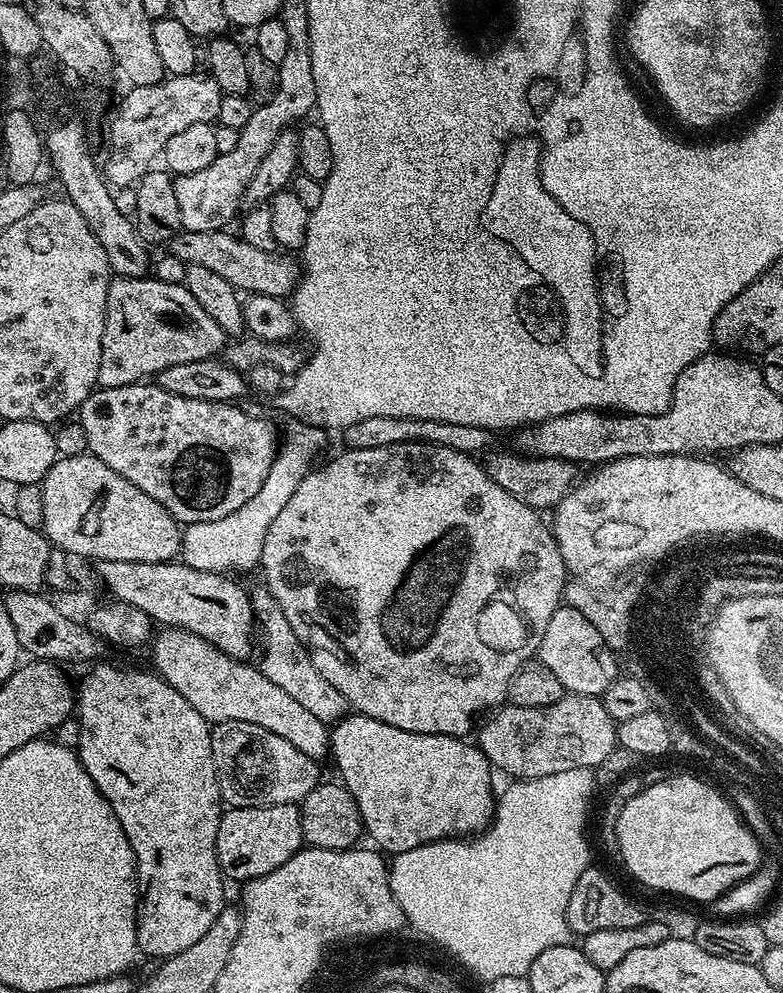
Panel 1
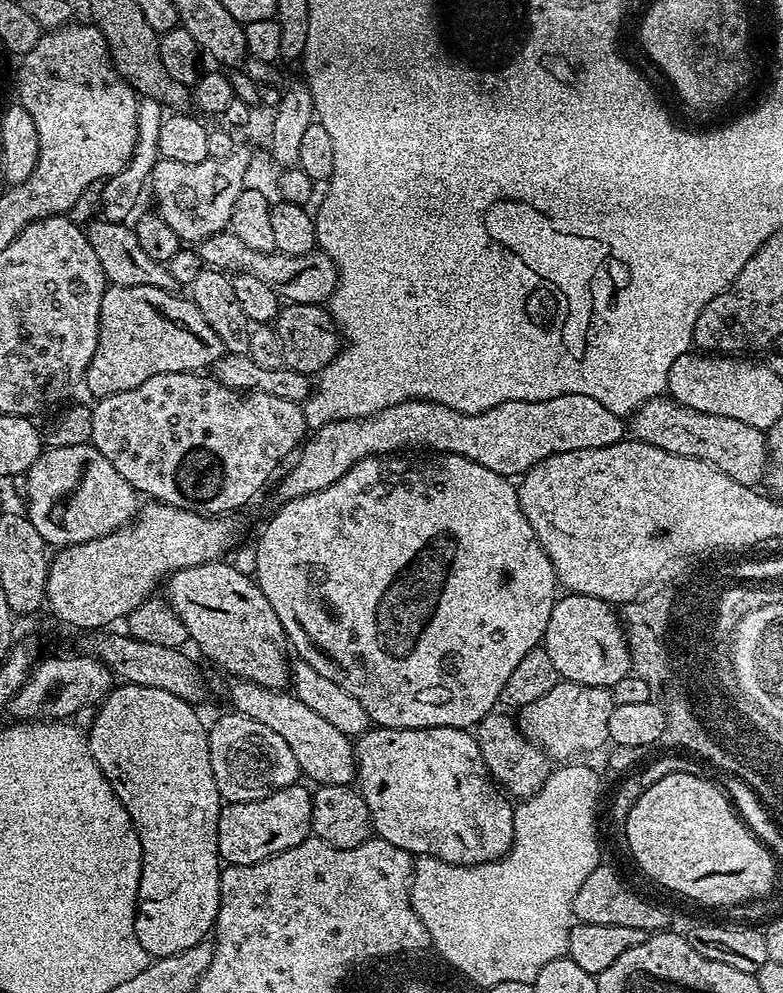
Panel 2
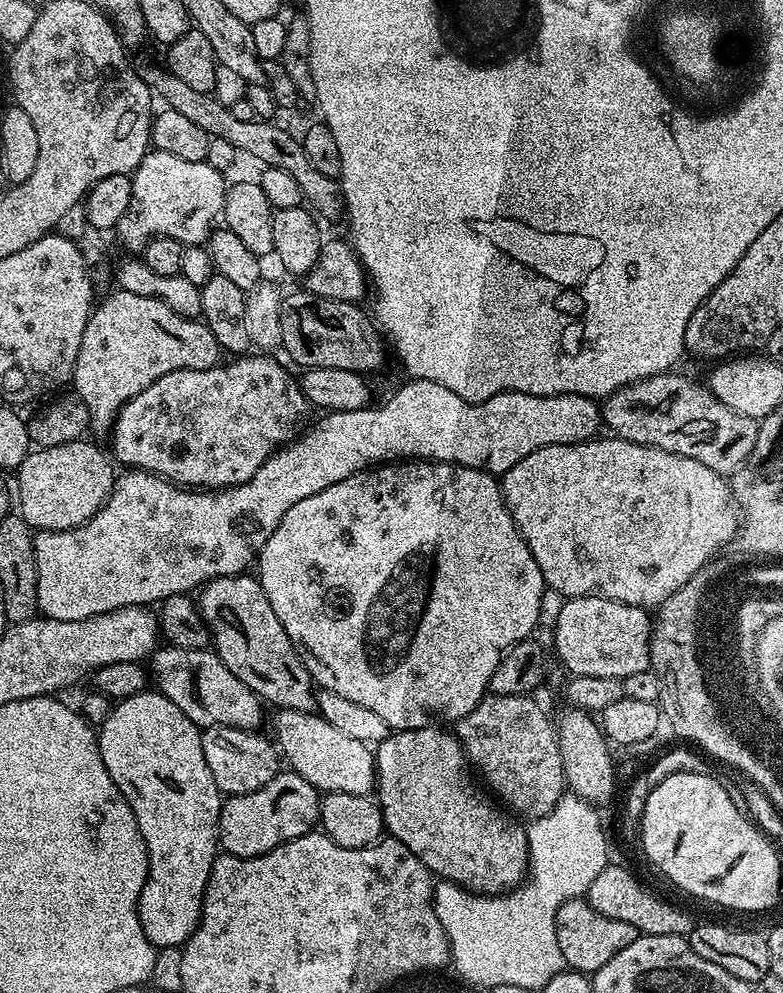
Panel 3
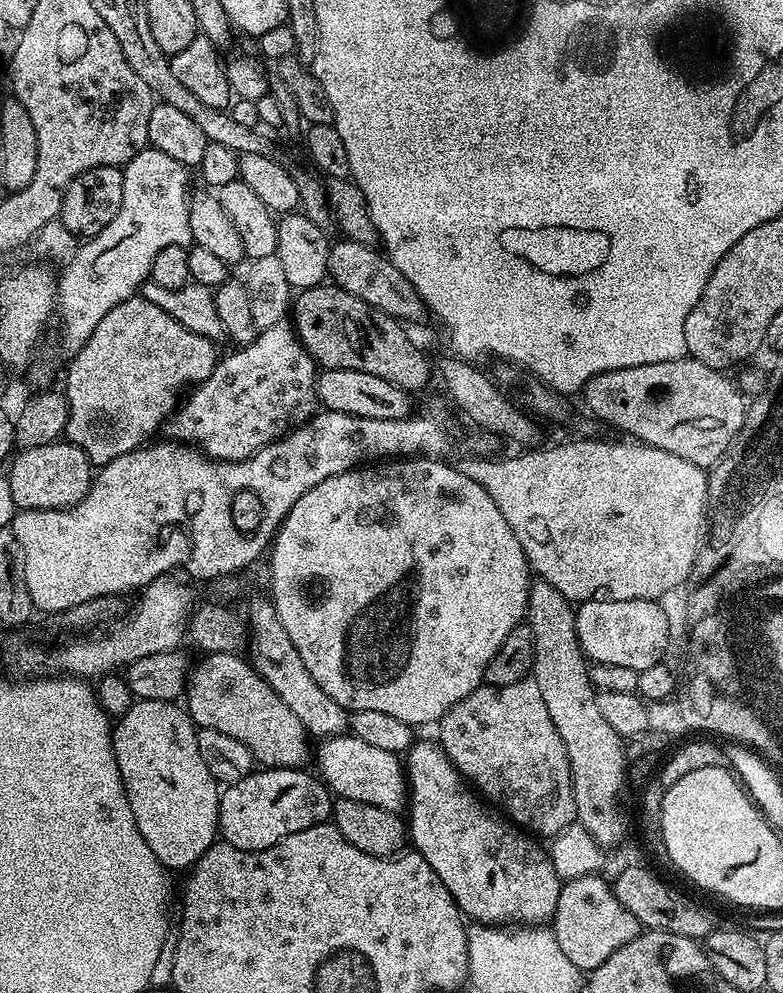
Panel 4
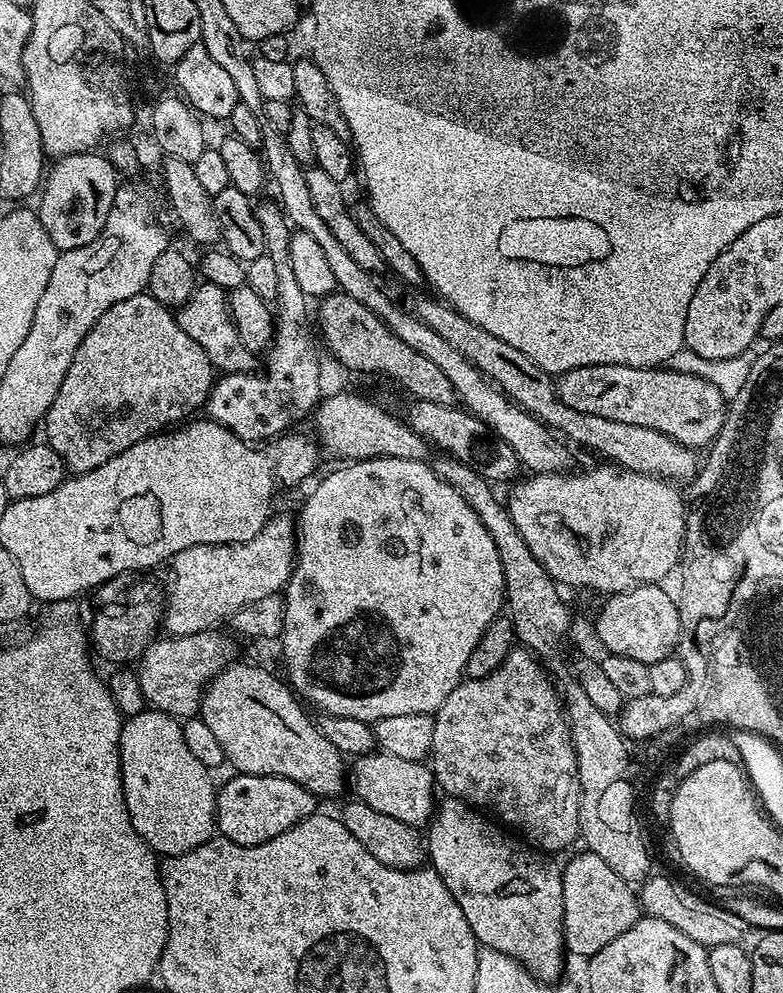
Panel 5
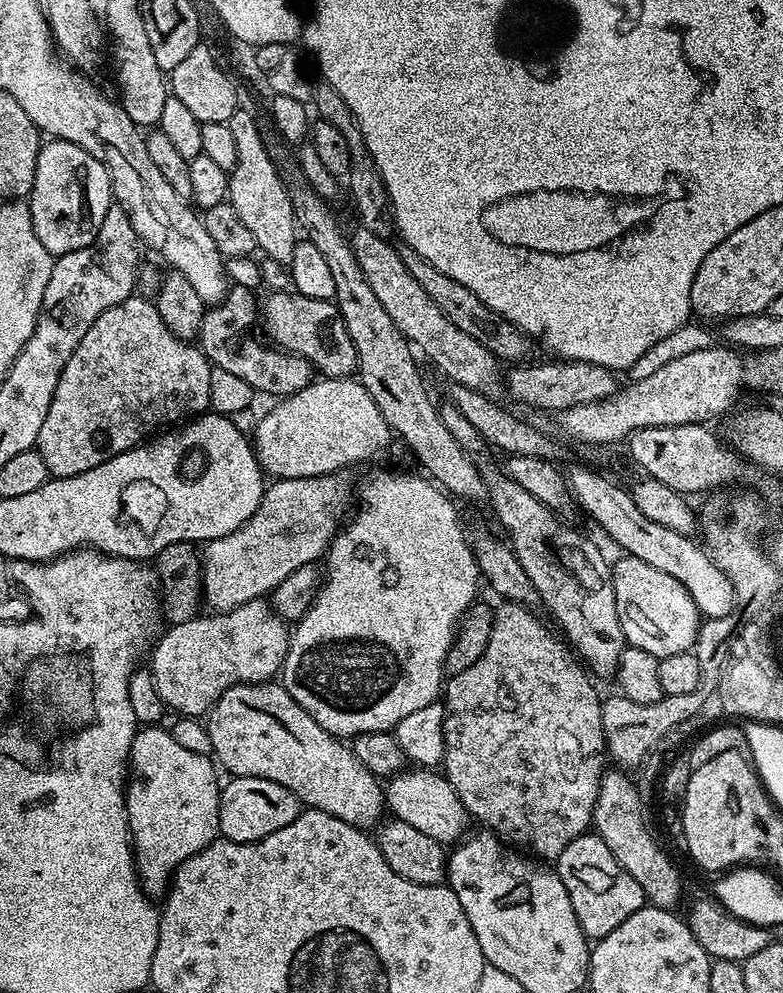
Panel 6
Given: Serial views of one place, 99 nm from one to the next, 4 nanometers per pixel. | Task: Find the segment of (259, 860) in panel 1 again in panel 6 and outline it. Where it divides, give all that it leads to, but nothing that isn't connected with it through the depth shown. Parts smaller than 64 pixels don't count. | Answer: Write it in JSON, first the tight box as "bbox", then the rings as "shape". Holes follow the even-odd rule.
{"bbox":[220,776,301,844],"shape":[[[232,776],[229,781],[220,790],[220,836],[225,840],[253,844],[274,834],[274,830],[282,830],[282,826],[290,826],[301,814],[299,798],[278,782],[257,776]]]}

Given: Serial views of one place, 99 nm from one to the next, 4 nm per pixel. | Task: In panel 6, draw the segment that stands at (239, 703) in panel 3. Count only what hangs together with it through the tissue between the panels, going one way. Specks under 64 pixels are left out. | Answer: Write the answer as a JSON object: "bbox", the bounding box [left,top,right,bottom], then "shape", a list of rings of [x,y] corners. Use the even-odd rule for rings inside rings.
{"bbox":[206,683,386,830],"shape":[[[283,683],[239,684],[226,690],[212,711],[207,713],[206,727],[212,743],[211,755],[228,774],[257,776],[278,782],[278,786],[286,786],[286,790],[293,792],[301,805],[316,808],[361,830],[375,829],[381,823],[386,812],[381,781],[370,770],[366,770],[366,766],[360,763],[343,739],[332,736],[322,730],[318,722],[314,722],[314,718],[310,718],[310,714],[306,714],[306,710],[302,710],[294,698],[290,698]]]}

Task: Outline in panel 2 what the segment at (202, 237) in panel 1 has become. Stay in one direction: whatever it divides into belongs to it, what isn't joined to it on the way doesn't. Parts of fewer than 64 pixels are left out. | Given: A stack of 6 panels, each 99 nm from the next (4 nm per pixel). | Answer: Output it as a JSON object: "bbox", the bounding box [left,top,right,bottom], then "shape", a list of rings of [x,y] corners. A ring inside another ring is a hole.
{"bbox":[198,230,336,304],"shape":[[[231,230],[216,232],[210,238],[199,241],[198,251],[203,267],[216,268],[219,272],[235,274],[245,272],[266,282],[281,301],[289,304],[318,304],[331,301],[336,289],[336,264],[322,251],[306,254],[282,254],[250,250]]]}

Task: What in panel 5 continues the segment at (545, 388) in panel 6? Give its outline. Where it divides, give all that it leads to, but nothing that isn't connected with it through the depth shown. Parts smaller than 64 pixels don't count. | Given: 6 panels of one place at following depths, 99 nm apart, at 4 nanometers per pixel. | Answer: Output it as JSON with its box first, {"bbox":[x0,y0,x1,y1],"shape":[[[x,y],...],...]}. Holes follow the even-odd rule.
{"bbox":[555,364,727,450],"shape":[[[617,364],[578,366],[569,372],[559,373],[555,391],[566,406],[574,408],[577,412],[586,412],[626,424],[650,427],[693,450],[700,449],[700,446],[707,447],[715,440],[721,426],[724,425],[727,403],[719,388],[714,386],[707,377],[695,376],[692,372],[679,372],[672,367],[639,368]]]}

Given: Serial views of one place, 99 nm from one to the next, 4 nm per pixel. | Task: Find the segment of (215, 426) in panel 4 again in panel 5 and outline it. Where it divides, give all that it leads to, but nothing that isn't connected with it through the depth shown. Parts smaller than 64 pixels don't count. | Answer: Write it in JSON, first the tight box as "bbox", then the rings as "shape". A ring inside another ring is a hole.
{"bbox":[206,203,322,442],"shape":[[[279,203],[255,205],[256,217],[258,218],[258,226],[262,226],[262,234],[266,234],[266,260],[272,264],[276,275],[278,276],[278,288],[275,303],[281,304],[284,308],[276,308],[274,312],[274,335],[272,343],[266,349],[266,355],[263,357],[264,364],[268,369],[265,372],[253,370],[250,372],[229,372],[221,375],[219,379],[213,383],[212,392],[208,396],[206,405],[207,419],[218,422],[222,426],[226,426],[226,430],[230,430],[239,438],[239,440],[247,440],[249,442],[260,442],[256,440],[271,441],[273,438],[279,437],[281,434],[287,433],[291,424],[296,424],[299,420],[304,420],[313,415],[317,409],[317,405],[322,400],[320,394],[320,356],[316,353],[316,348],[312,345],[312,336],[308,333],[308,316],[304,313],[304,304],[306,298],[302,294],[302,286],[298,286],[298,282],[294,278],[294,270],[290,270],[290,238],[293,229],[290,227],[288,220]]]}

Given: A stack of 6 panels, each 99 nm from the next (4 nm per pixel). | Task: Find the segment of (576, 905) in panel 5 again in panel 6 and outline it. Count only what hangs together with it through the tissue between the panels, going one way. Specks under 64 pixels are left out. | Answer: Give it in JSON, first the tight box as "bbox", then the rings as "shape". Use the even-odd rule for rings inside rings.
{"bbox":[554,834,646,942],"shape":[[[585,834],[574,838],[562,854],[555,857],[554,871],[562,878],[562,886],[570,894],[570,906],[574,906],[574,914],[578,918],[578,926],[582,926],[584,935],[589,941],[595,942],[610,934],[630,914],[645,907],[646,901],[642,886],[622,870],[618,858],[610,854],[610,846],[602,842],[602,838],[595,834]]]}

